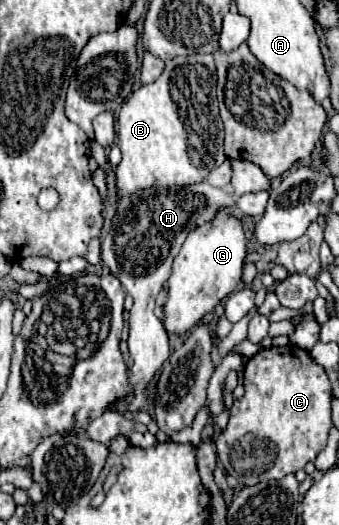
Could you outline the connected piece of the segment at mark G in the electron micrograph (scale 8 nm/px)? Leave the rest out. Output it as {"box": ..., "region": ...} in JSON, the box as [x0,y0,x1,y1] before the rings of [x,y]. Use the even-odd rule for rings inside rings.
{"box":[163,209,245,335],"region":[[[225,209],[211,223],[191,231],[173,261],[173,273],[167,281],[167,301],[163,305],[163,327],[167,335],[183,335],[211,313],[229,293],[237,289],[245,265],[245,233],[241,223]]]}

